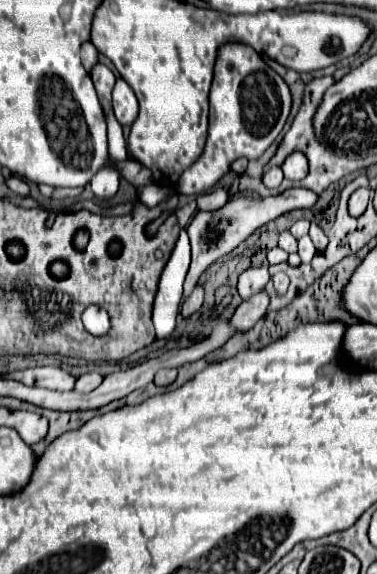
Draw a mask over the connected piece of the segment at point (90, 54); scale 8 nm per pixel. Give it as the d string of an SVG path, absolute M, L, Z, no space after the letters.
M85 43L85 45L81 47L81 61L83 61L83 67L85 67L87 71L91 71L93 65L97 63L97 49L95 49L91 43Z

